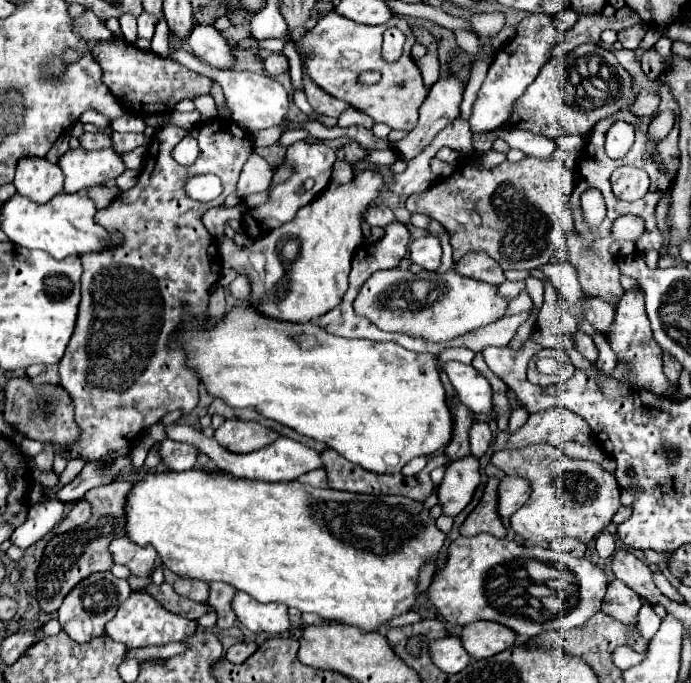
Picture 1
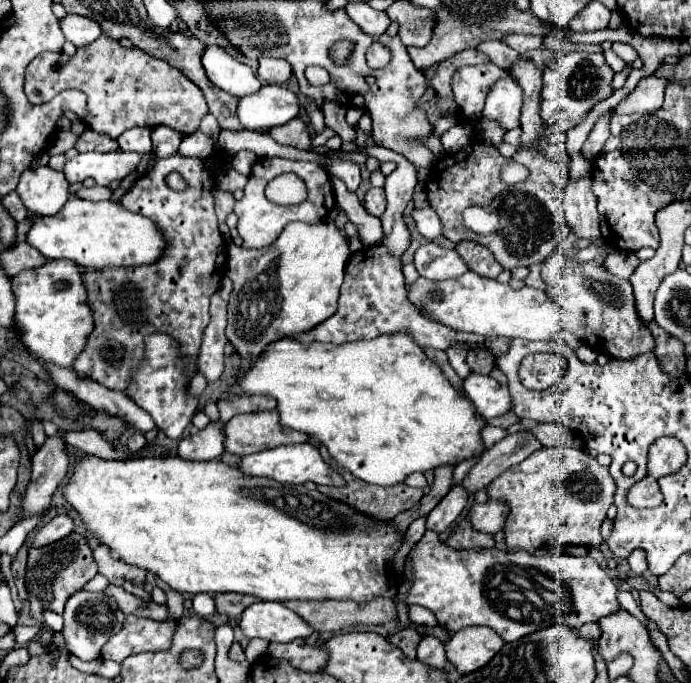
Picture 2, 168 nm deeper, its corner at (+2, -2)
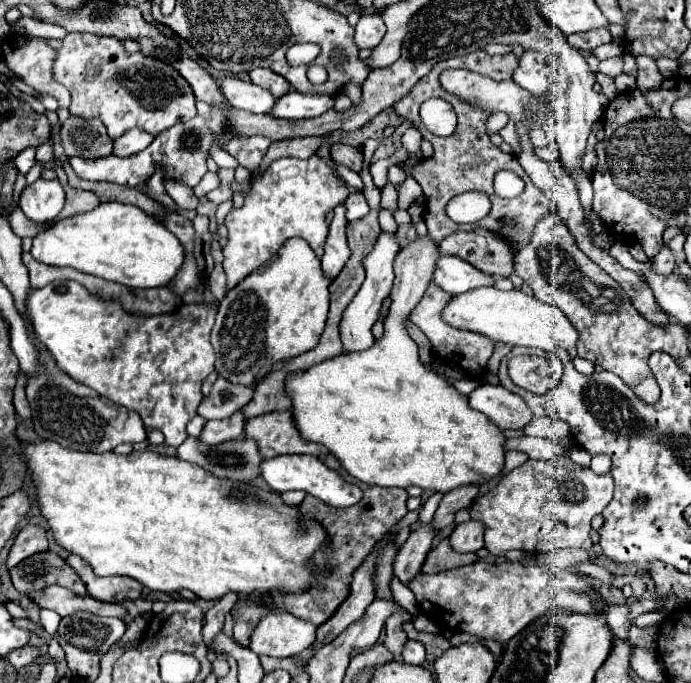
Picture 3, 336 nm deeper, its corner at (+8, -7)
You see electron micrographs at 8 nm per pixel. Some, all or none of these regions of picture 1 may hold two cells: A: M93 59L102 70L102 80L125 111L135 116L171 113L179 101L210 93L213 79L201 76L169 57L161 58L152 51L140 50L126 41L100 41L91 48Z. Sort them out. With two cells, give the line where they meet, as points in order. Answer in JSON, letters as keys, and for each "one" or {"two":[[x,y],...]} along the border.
{"A":"one"}

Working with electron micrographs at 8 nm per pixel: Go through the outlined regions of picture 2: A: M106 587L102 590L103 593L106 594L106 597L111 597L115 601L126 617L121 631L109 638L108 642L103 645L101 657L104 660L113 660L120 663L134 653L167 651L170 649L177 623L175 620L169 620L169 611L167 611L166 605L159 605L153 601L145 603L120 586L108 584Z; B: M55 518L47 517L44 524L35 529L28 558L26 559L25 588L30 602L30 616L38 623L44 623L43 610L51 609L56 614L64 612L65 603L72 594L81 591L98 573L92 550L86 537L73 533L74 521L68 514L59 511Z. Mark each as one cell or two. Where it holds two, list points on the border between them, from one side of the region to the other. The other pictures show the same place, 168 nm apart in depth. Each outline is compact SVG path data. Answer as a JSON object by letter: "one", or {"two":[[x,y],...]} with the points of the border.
{"A":{"two":[[126,615],[131,614],[155,620],[168,620]]},"B":{"two":[[72,532],[57,541],[31,548]]}}

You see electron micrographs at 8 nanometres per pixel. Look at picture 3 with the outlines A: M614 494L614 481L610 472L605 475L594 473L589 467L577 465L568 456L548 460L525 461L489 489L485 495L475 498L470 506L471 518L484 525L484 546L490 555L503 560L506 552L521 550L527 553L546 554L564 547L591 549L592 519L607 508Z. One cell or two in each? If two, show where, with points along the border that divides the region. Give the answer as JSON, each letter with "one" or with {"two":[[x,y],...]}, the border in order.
{"A":"one"}

